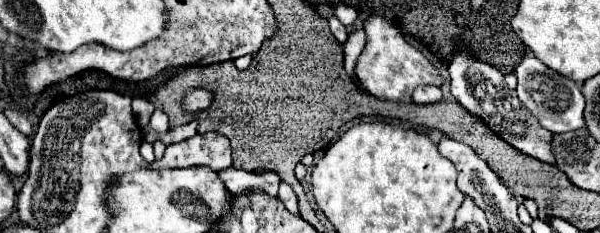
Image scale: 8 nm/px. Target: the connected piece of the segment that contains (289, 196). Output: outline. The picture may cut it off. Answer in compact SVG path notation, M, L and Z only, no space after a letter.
M281 181L281 185L279 185L279 201L293 213L293 215L299 215L299 205L297 205L297 195L295 195L295 191L293 191L293 187L291 185L287 185L285 181Z

